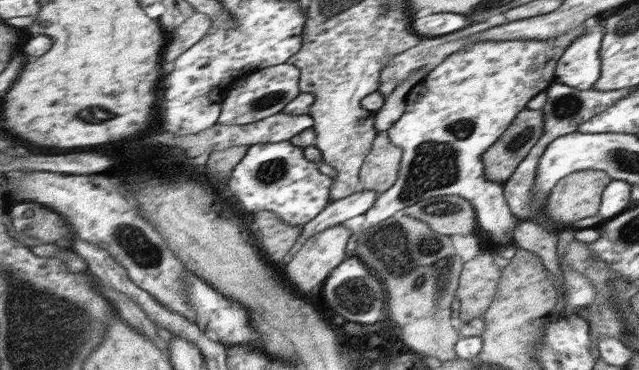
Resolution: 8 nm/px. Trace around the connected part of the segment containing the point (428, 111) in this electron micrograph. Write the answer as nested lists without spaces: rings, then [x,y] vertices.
[[[597,16],[590,18],[589,21],[583,21],[575,29],[555,39],[545,39],[545,41],[515,39],[515,41],[497,41],[497,43],[481,41],[475,45],[467,45],[463,51],[449,55],[445,61],[421,78],[408,92],[401,118],[387,130],[391,143],[403,149],[399,175],[394,185],[383,194],[379,194],[375,205],[364,213],[365,221],[360,228],[360,233],[399,214],[401,210],[418,203],[419,200],[455,195],[469,201],[473,206],[477,212],[479,226],[490,235],[490,244],[494,247],[515,245],[513,230],[519,226],[521,220],[513,215],[508,206],[507,197],[504,195],[504,184],[487,181],[481,154],[503,137],[504,132],[519,117],[520,111],[527,109],[527,102],[531,101],[539,91],[543,92],[543,89],[551,85],[553,77],[556,77],[553,71],[556,71],[556,64],[563,57],[564,52],[577,40],[577,36],[583,34],[587,26],[595,24],[595,20]]]

